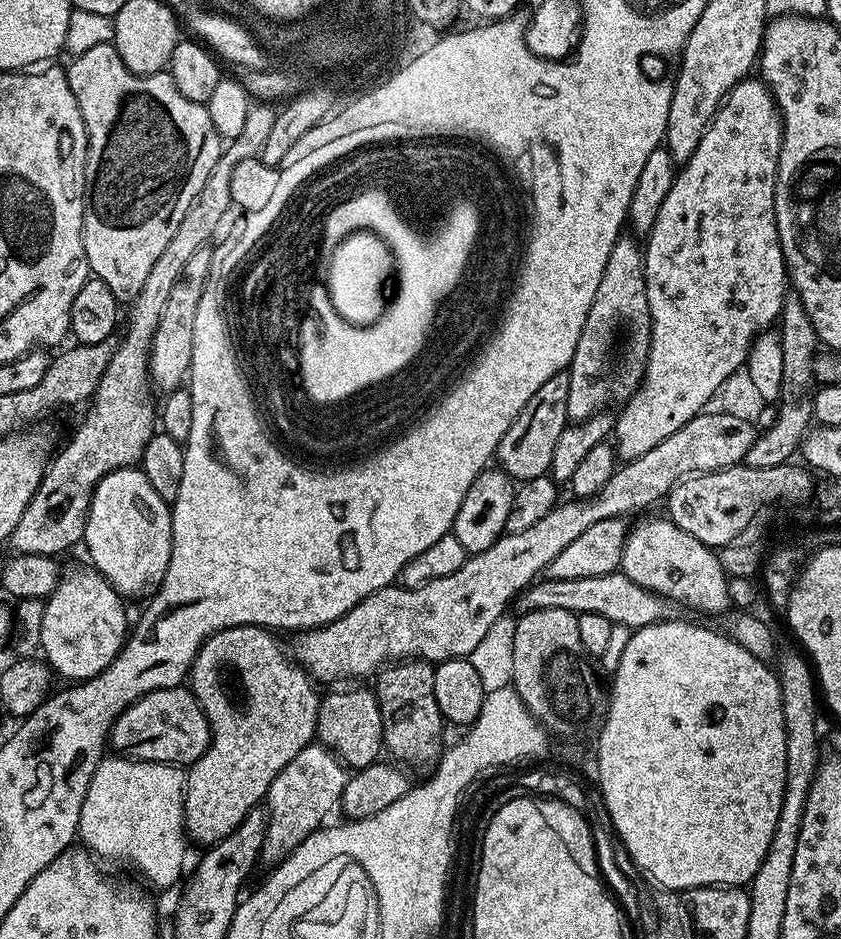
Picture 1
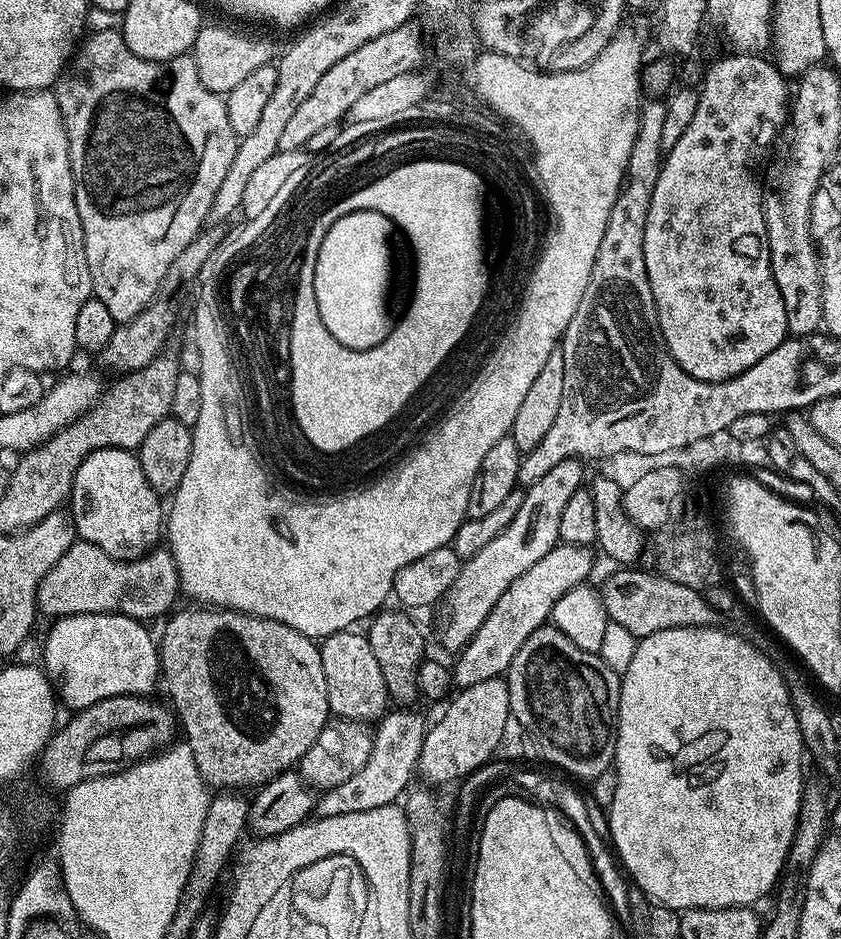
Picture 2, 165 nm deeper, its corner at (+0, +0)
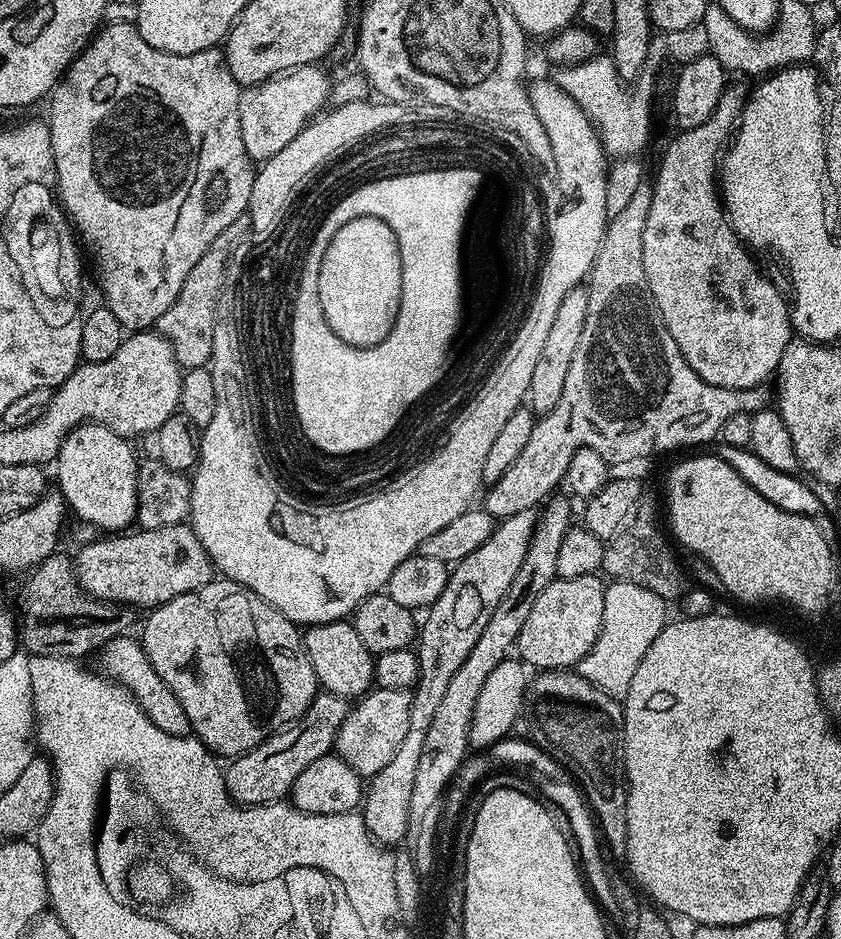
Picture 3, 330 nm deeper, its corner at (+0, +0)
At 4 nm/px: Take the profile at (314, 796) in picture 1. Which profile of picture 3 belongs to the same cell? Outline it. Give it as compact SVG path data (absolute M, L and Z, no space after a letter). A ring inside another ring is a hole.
M373 687L367 694L359 697L349 707L342 726L336 731L335 755L342 757L361 778L371 778L398 754L398 746L402 746L402 738L406 738L406 730L410 727L410 706L412 693L407 688L402 690L386 690Z

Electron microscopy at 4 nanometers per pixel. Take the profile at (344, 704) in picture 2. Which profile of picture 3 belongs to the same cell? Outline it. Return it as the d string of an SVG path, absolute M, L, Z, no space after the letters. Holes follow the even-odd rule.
M347 619L313 624L303 633L303 638L310 666L314 666L314 674L323 691L345 698L359 698L373 687L376 665L374 654L366 650L362 638L358 638L358 630L354 630Z

